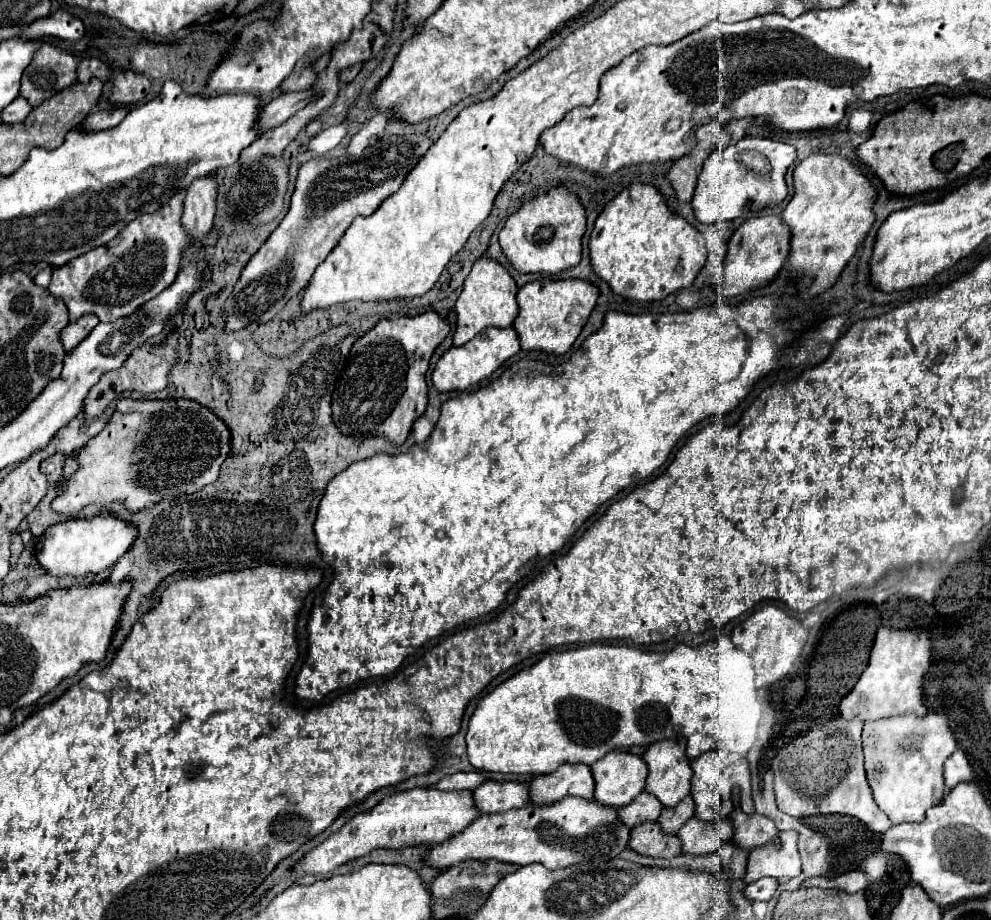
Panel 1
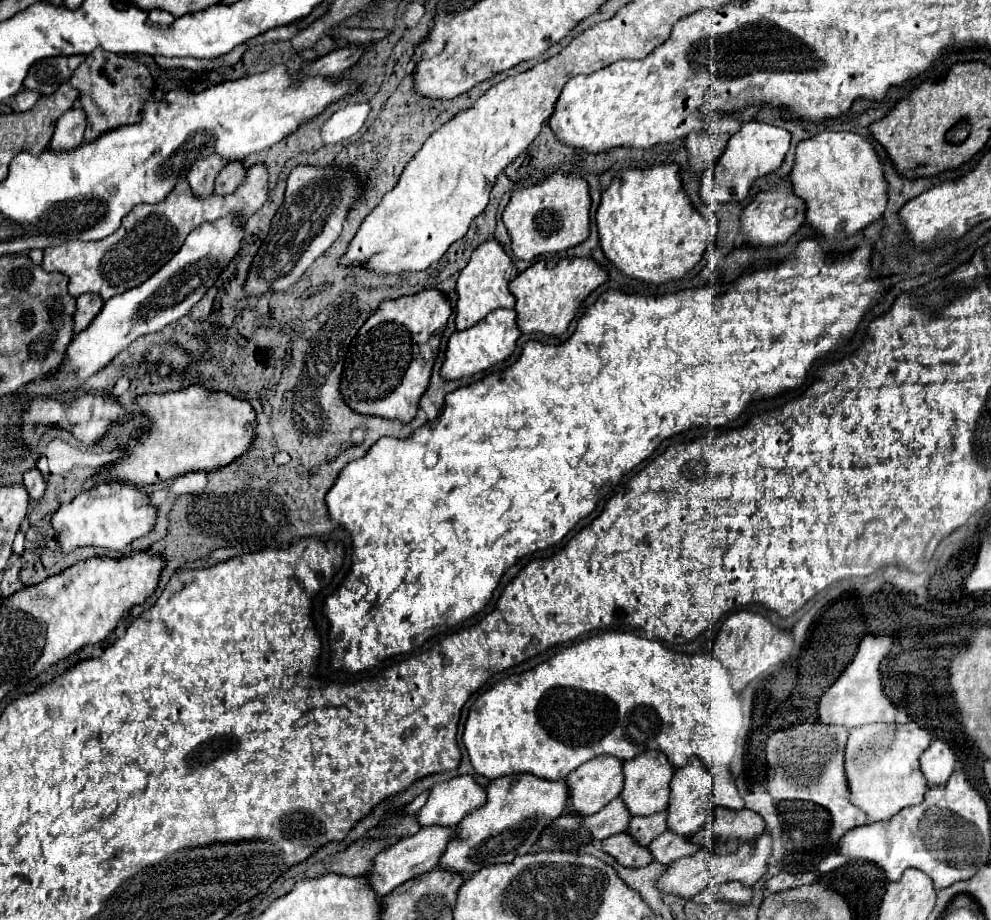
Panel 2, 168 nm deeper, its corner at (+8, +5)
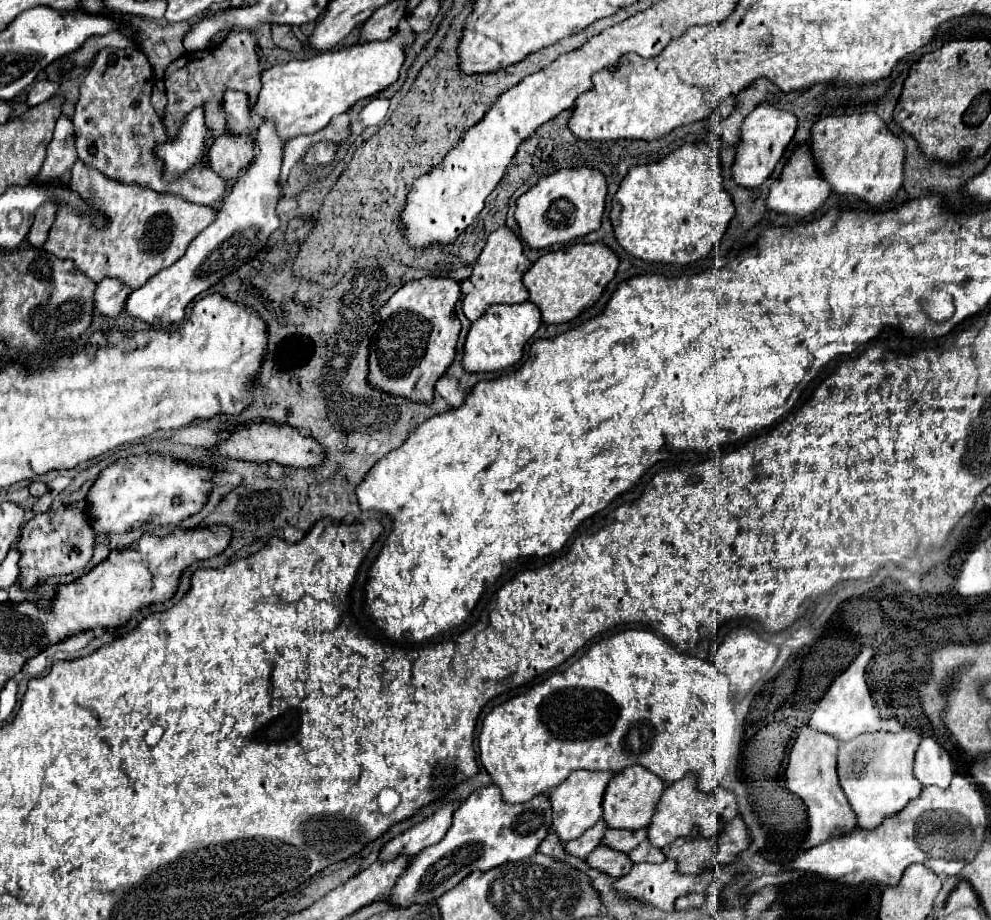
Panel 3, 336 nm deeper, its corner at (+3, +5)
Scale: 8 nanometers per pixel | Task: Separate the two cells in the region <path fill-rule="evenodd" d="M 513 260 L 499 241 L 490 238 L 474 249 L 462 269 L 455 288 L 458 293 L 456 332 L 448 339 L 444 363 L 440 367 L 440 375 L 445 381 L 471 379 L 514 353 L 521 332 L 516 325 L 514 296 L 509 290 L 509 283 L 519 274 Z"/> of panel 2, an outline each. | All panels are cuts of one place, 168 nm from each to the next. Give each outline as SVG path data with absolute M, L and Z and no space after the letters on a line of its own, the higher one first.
M493 238L484 241L474 249L468 264L462 269L456 282L455 291L458 293L455 317L456 332L465 331L476 325L492 311L512 309L515 306L514 296L509 290L509 283L519 273L513 260L504 252L503 245Z
M497 309L488 313L476 325L465 331L455 332L448 339L444 363L440 367L440 375L445 381L455 381L463 378L471 379L475 374L485 371L509 358L520 338L520 330L516 325L517 314L512 309Z

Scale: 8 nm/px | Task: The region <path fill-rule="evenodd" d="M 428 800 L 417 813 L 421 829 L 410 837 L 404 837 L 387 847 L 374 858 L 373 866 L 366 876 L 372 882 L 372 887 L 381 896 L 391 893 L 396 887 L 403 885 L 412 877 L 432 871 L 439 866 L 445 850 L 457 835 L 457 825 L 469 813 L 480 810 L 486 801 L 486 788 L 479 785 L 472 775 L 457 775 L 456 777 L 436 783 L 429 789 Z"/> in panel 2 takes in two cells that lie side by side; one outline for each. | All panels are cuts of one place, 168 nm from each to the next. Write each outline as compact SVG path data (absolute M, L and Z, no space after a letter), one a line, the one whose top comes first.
M457 775L447 781L436 783L429 792L428 800L417 813L421 827L457 826L469 813L480 810L487 798L486 788L479 785L472 775Z
M430 825L421 827L418 833L410 837L404 837L387 847L382 853L374 858L373 866L366 876L372 882L372 887L381 896L391 893L396 887L403 885L412 877L432 871L439 866L440 859L445 854L445 850L457 835L457 826Z

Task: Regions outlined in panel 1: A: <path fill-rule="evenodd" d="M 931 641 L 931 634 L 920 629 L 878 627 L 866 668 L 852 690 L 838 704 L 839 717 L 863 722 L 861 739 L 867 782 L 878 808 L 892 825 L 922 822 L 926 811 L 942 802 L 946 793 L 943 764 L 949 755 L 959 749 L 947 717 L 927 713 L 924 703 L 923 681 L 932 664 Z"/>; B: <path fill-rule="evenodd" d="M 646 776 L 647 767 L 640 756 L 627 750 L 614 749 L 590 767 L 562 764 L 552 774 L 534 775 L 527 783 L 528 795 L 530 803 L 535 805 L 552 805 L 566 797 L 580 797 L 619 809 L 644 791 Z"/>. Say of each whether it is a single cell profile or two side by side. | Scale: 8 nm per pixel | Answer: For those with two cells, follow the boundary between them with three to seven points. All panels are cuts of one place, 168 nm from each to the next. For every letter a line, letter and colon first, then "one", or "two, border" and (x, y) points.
A: two, border (927, 713), (923, 716), (918, 716), (909, 712), (868, 720), (863, 723)
B: two, border (589, 767), (594, 783), (593, 797), (595, 800)

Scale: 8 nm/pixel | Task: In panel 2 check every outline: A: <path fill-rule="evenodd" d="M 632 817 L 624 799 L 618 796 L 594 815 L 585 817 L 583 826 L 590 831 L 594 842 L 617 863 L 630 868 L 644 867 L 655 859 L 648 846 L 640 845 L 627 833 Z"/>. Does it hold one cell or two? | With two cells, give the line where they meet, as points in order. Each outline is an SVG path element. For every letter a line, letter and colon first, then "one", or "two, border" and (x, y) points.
A: two, border (626, 831), (616, 832), (599, 843)

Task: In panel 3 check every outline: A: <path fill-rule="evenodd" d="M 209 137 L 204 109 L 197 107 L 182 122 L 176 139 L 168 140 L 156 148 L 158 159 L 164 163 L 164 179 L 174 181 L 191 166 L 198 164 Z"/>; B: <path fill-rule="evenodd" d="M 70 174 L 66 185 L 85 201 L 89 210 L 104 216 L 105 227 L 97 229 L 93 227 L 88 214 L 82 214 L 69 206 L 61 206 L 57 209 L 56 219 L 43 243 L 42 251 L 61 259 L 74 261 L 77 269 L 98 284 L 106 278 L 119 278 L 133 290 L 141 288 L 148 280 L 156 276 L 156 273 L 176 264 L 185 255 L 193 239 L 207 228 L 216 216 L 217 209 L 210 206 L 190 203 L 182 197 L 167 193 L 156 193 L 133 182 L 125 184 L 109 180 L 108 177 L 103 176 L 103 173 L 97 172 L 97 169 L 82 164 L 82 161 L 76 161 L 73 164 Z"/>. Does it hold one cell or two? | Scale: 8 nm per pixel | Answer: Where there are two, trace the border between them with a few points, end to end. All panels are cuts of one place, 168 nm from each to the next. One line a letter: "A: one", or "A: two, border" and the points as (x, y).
A: one
B: one

